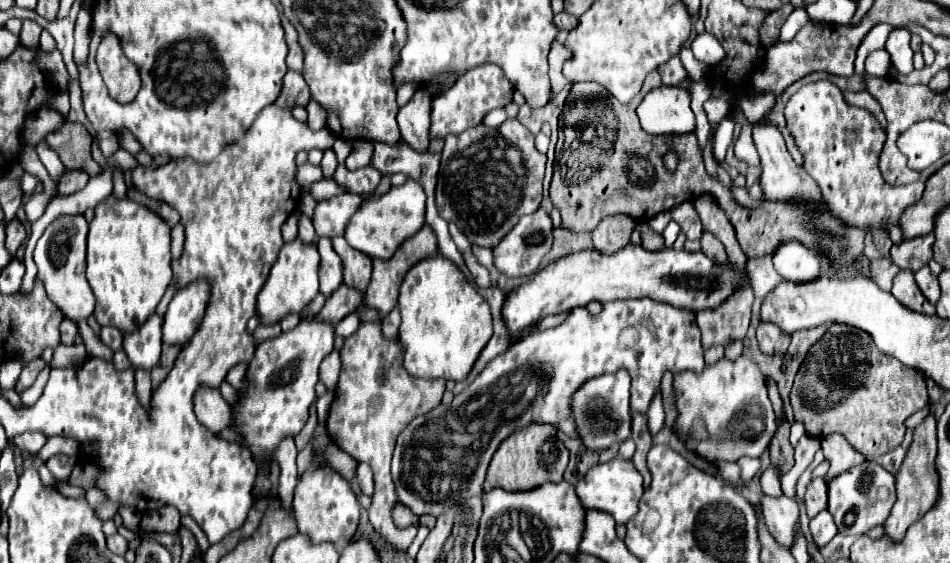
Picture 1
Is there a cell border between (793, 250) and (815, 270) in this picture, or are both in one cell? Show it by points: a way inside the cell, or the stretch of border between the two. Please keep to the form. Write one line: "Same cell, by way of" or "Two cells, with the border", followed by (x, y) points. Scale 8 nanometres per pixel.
Same cell, by way of (804, 260)

